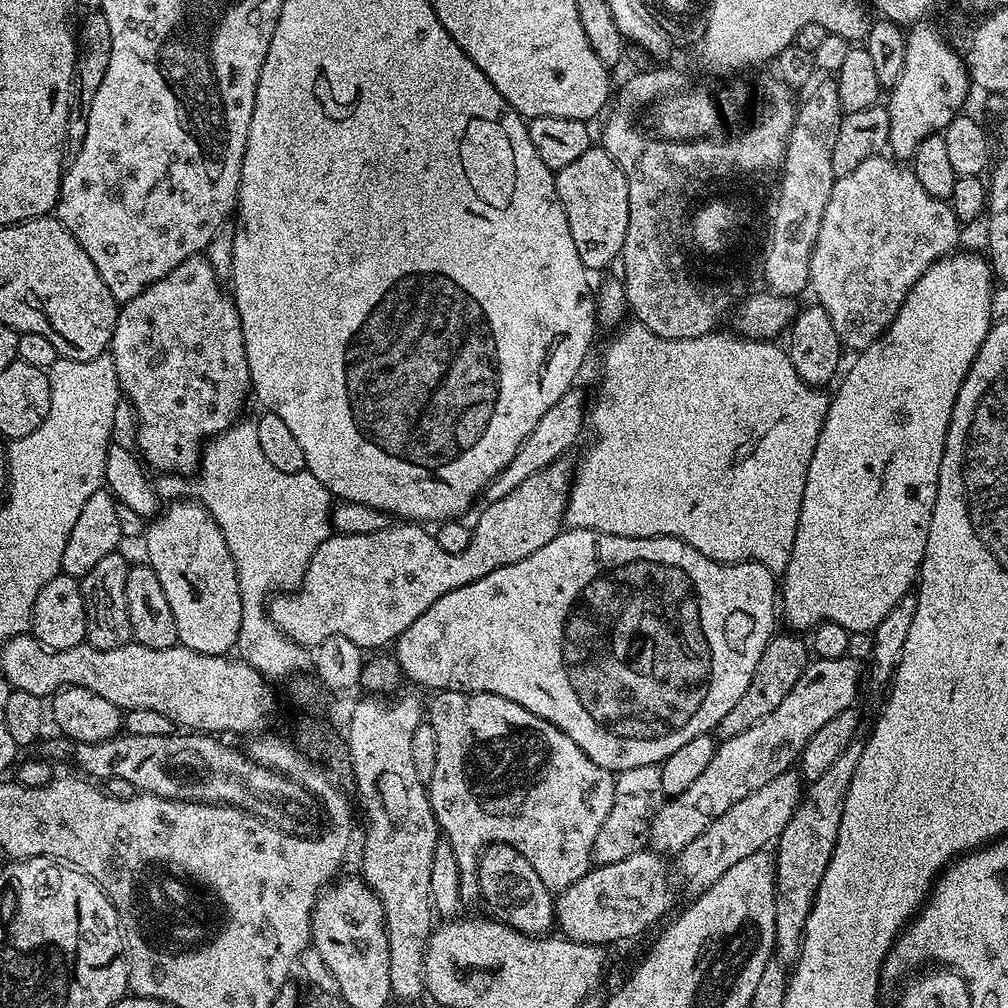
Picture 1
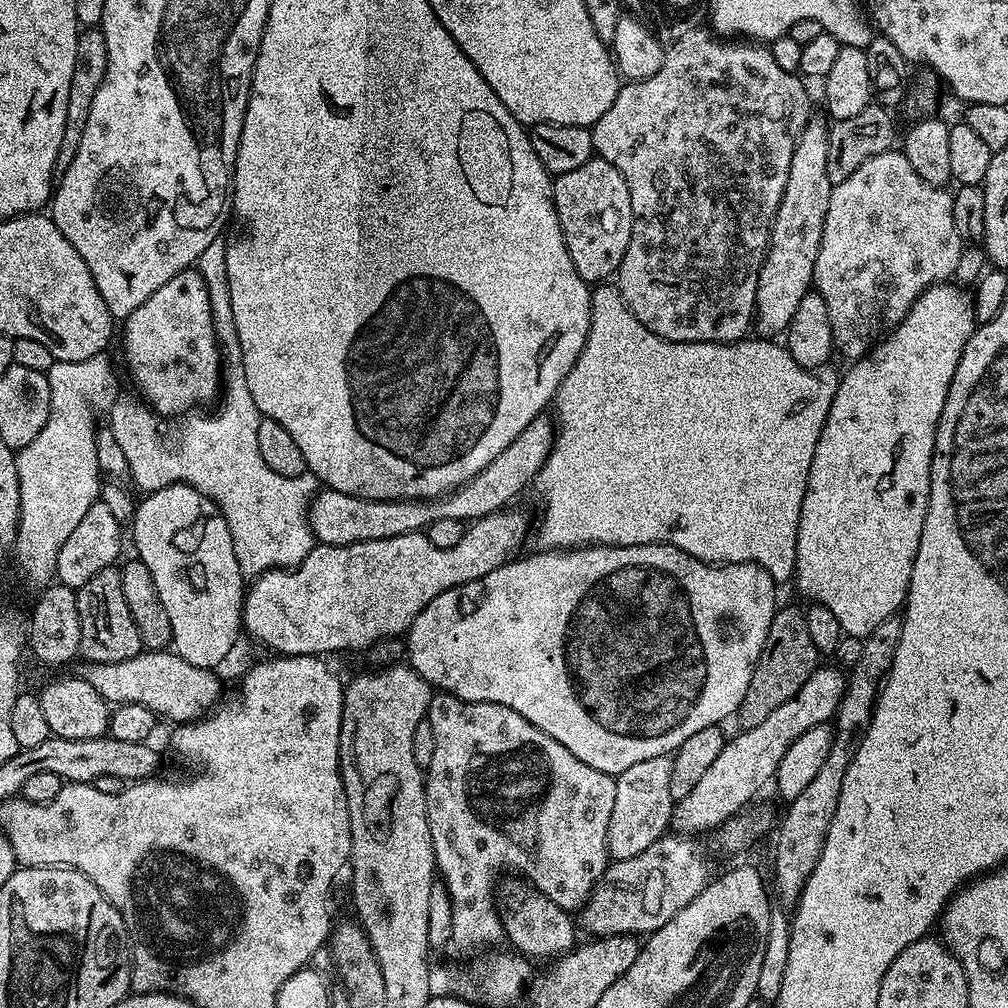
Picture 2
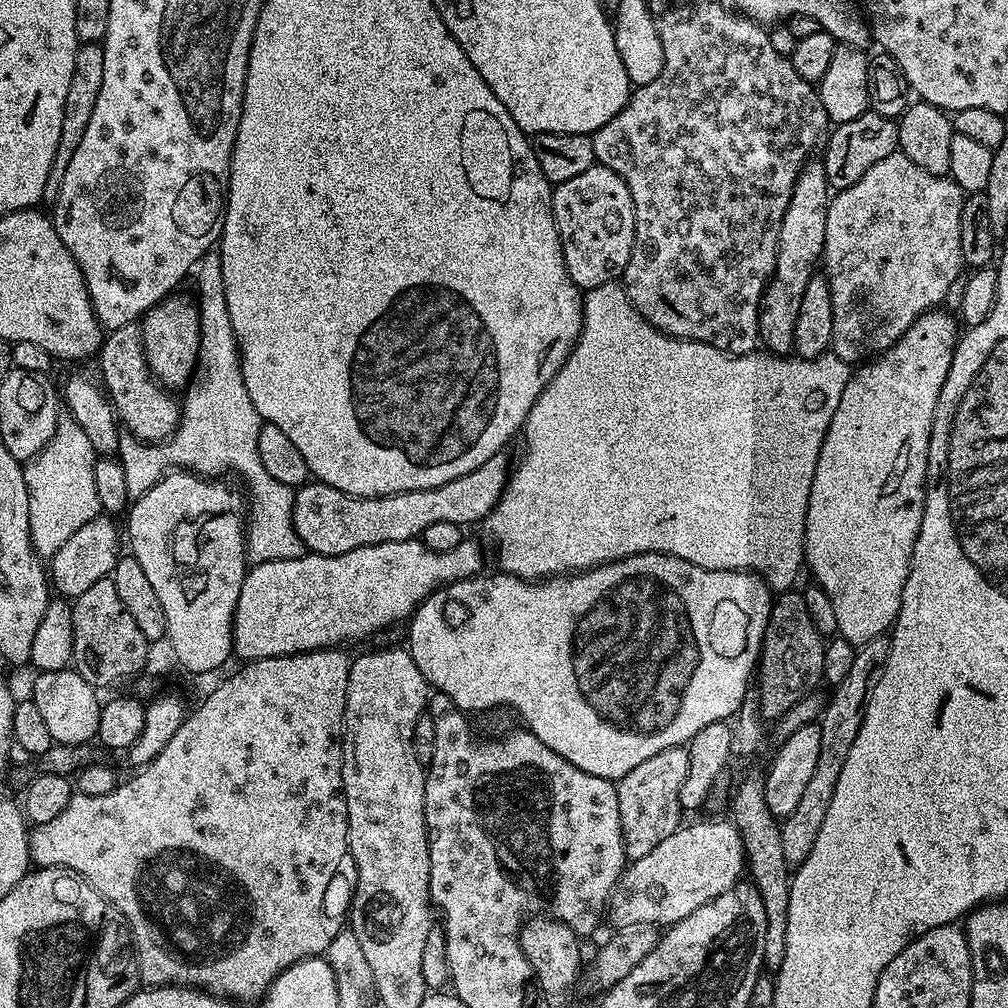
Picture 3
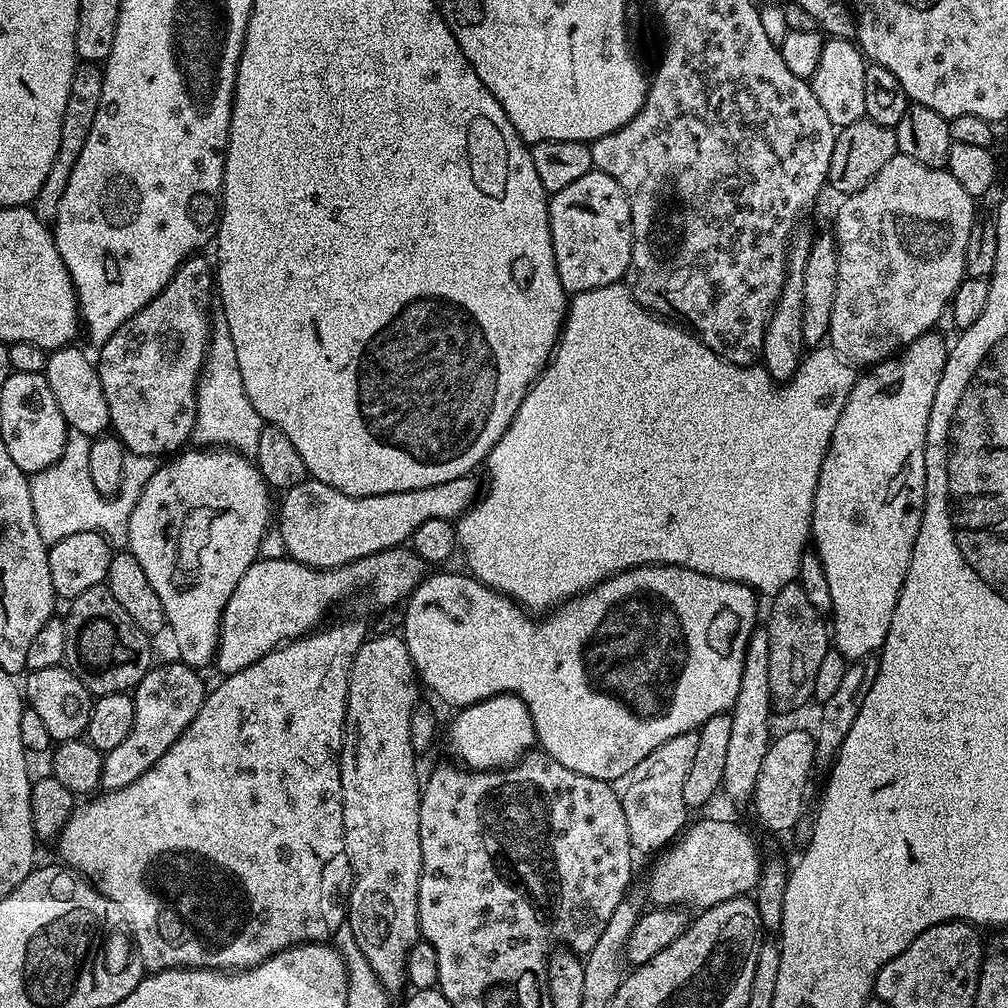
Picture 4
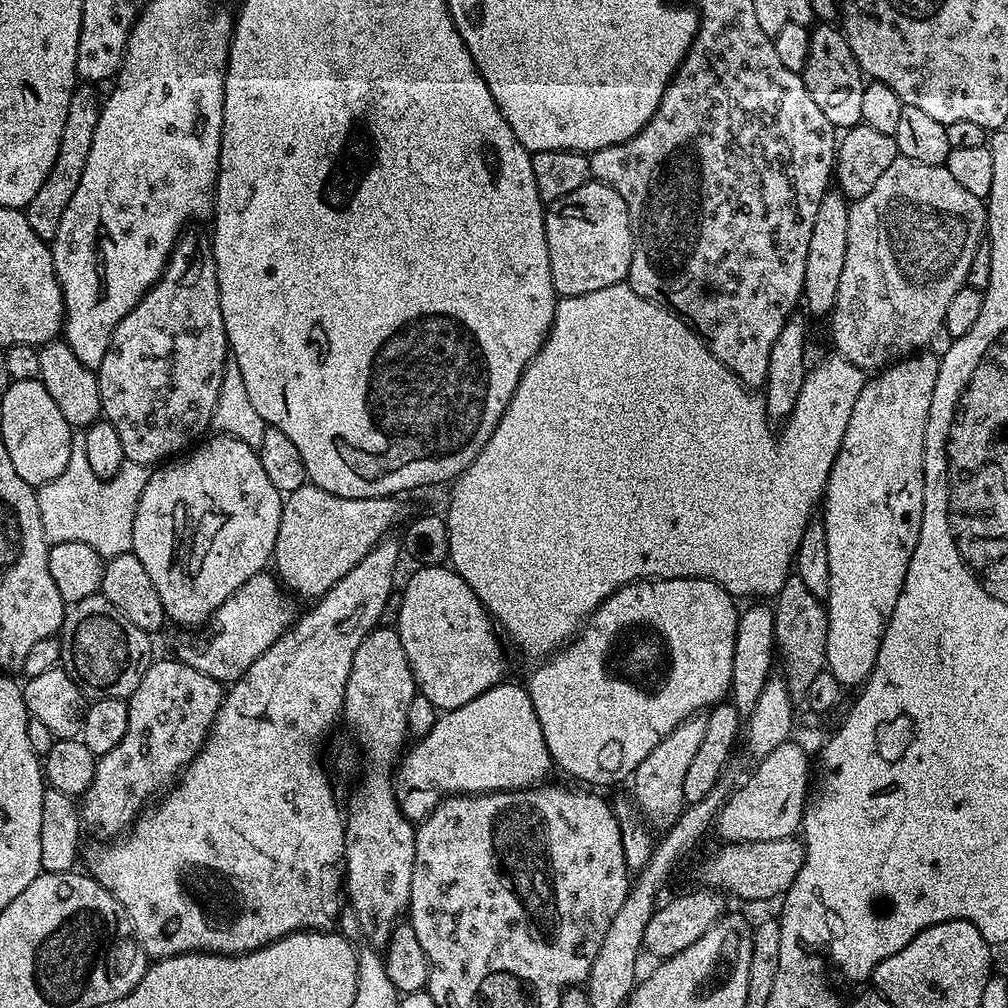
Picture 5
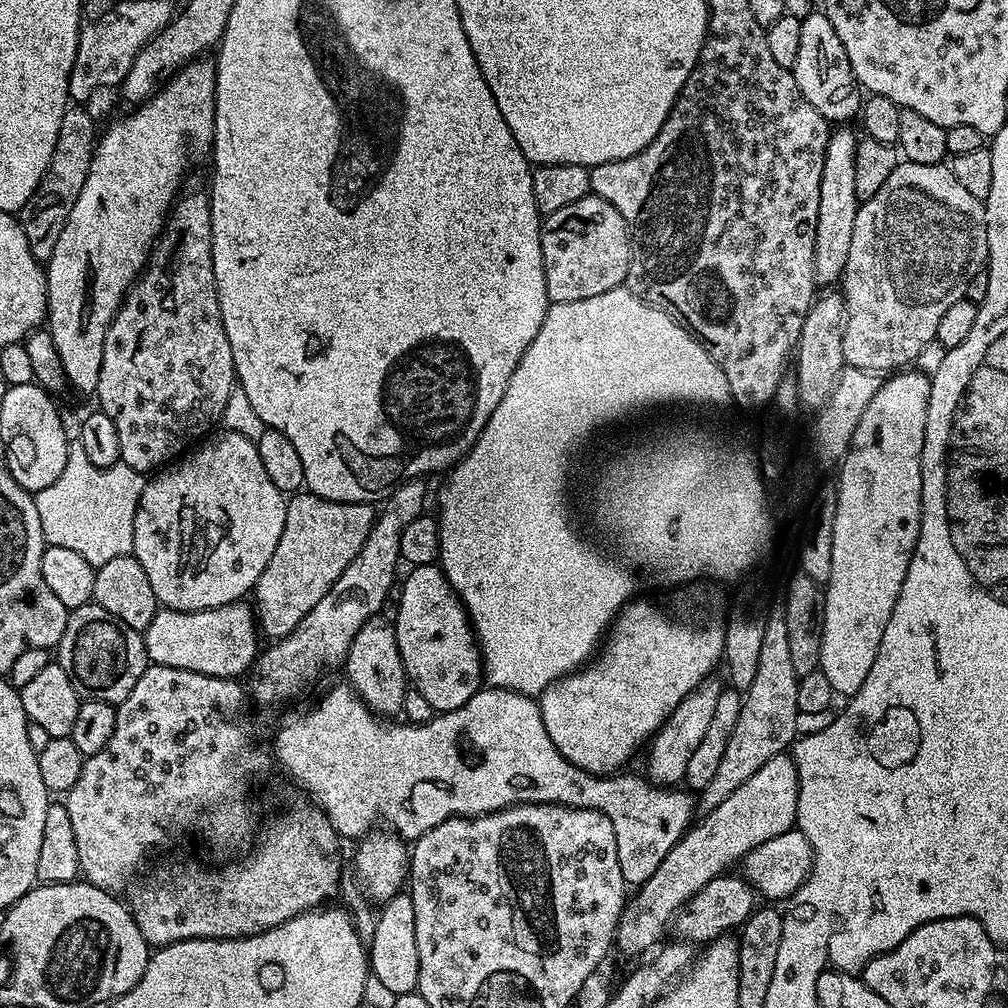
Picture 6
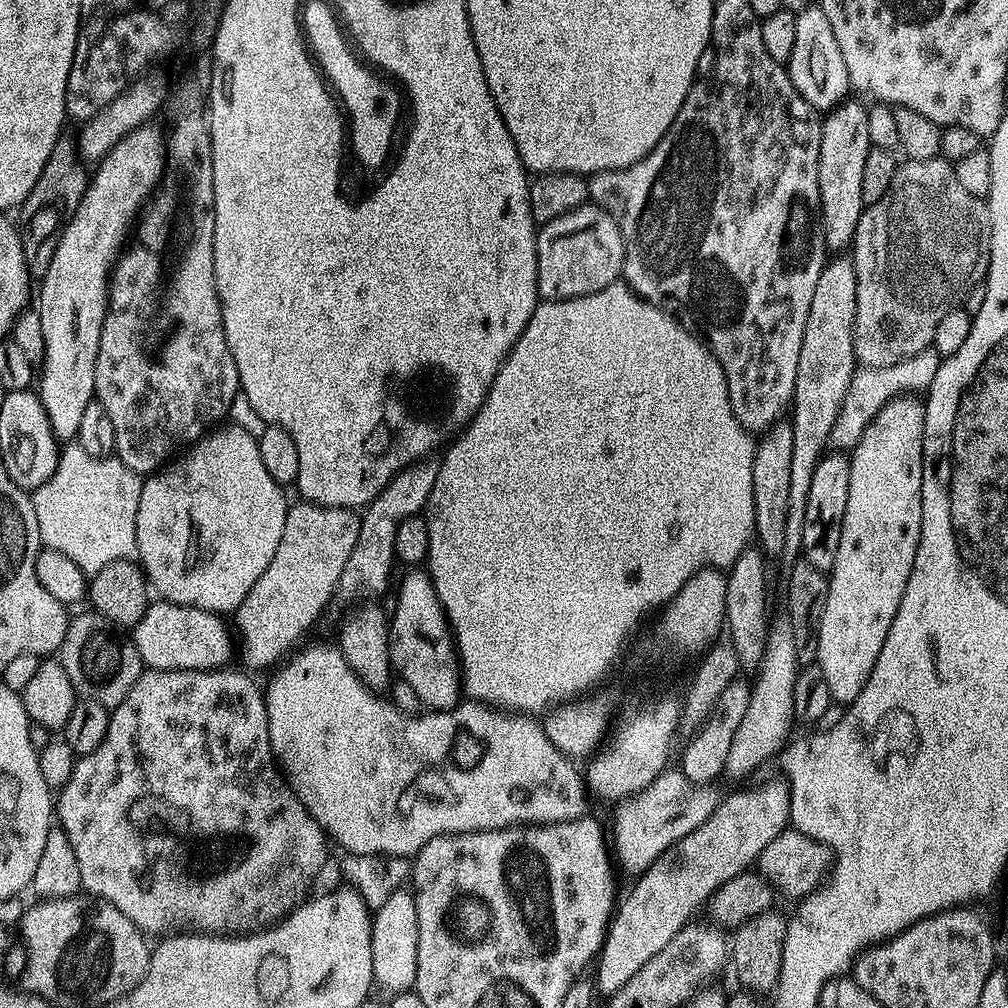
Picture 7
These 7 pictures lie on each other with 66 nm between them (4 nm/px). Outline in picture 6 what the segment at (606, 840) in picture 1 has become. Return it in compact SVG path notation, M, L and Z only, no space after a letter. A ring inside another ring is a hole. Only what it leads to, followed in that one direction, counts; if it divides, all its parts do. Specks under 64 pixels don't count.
M709 678L700 687L695 688L681 704L672 712L671 718L660 728L652 738L648 754L647 779L656 786L676 786L683 781L686 766L694 750L702 743L702 737L714 718L714 706L722 691L722 685L716 678Z

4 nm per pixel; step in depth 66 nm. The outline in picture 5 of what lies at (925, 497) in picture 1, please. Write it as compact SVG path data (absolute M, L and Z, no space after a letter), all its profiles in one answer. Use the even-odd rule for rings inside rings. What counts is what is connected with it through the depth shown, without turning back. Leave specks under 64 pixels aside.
M921 350L877 371L873 380L872 377L865 379L862 394L858 394L850 423L846 425L846 434L842 434L838 458L834 458L834 466L830 470L822 497L826 555L830 557L826 668L842 686L863 685L872 673L878 658L878 646L882 646L890 614L894 614L898 594L902 594L902 586L906 582L906 570L910 566L914 546L918 546L924 509L924 435L939 369L940 356L931 350Z

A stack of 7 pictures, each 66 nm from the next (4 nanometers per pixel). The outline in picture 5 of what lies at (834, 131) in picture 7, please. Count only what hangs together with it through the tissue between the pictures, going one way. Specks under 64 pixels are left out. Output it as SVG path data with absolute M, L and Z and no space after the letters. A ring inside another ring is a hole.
M839 190L828 191L822 198L822 206L818 206L818 214L814 217L814 234L810 234L810 250L806 250L806 278L802 297L803 307L808 307L809 317L831 317L832 307L836 305L838 282L842 282L842 262L846 258L846 226L850 226L849 207L848 197Z

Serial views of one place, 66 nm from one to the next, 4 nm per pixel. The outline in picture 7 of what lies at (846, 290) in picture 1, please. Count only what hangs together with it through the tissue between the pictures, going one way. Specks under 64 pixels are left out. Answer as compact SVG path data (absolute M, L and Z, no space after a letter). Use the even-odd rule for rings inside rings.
M943 158L934 160L909 160L905 159L897 167L894 174L894 182L890 182L890 190L878 198L878 202L867 205L858 222L858 230L854 234L850 245L850 259L854 266L854 274L858 282L858 294L856 295L856 325L854 326L854 350L857 361L865 368L881 368L882 366L894 366L922 350L926 350L932 344L938 322L950 309L957 307L968 296L968 291L976 284L981 283L988 275L988 263L990 262L990 218L988 217L987 203L974 194L969 194L954 178L952 164Z

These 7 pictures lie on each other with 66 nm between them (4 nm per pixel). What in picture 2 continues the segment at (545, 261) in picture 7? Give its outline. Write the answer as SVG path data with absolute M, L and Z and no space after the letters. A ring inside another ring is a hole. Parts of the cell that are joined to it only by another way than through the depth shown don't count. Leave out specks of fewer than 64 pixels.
M593 158L586 162L586 166L570 170L570 174L555 177L552 197L574 270L589 282L604 282L615 277L626 254L626 246L630 246L632 233L630 190L626 178L622 178L610 162Z

